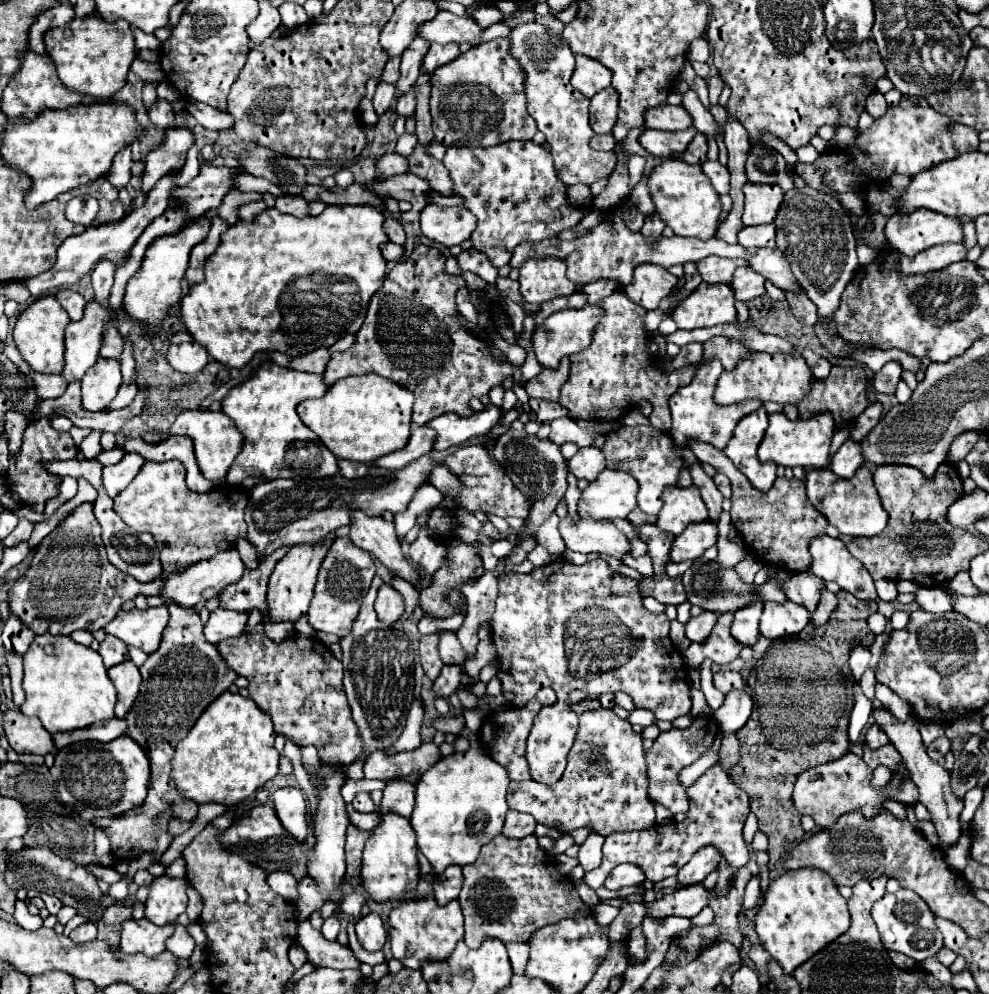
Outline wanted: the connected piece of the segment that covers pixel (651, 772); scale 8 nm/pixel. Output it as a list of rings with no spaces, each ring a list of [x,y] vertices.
[[[704,715],[692,721],[692,725],[688,729],[670,729],[670,731],[662,731],[652,749],[646,751],[646,763],[648,763],[648,779],[650,779],[650,787],[648,787],[648,795],[652,801],[662,803],[666,809],[670,809],[672,813],[686,813],[690,803],[688,803],[688,795],[686,795],[686,787],[680,783],[678,773],[692,765],[696,759],[700,759],[706,751],[712,749],[716,735],[718,735],[718,727],[712,715]]]

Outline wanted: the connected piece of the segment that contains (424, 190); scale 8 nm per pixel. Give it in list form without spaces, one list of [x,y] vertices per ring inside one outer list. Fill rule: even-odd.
[[[402,173],[402,175],[394,175],[382,183],[370,183],[366,185],[368,189],[372,189],[378,197],[394,197],[398,201],[410,201],[413,207],[407,213],[401,214],[402,225],[413,222],[418,219],[420,212],[428,205],[428,191],[430,191],[430,183],[426,183],[426,179],[420,179],[418,175],[412,173]]]

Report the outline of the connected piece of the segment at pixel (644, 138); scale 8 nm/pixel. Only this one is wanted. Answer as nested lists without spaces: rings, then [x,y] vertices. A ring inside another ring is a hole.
[[[694,127],[684,131],[658,131],[658,129],[646,129],[640,135],[640,145],[650,151],[656,157],[668,157],[672,151],[684,151],[688,143],[694,139],[698,131]]]

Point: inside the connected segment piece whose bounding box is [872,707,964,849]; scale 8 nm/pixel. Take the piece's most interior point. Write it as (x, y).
(933, 781)

